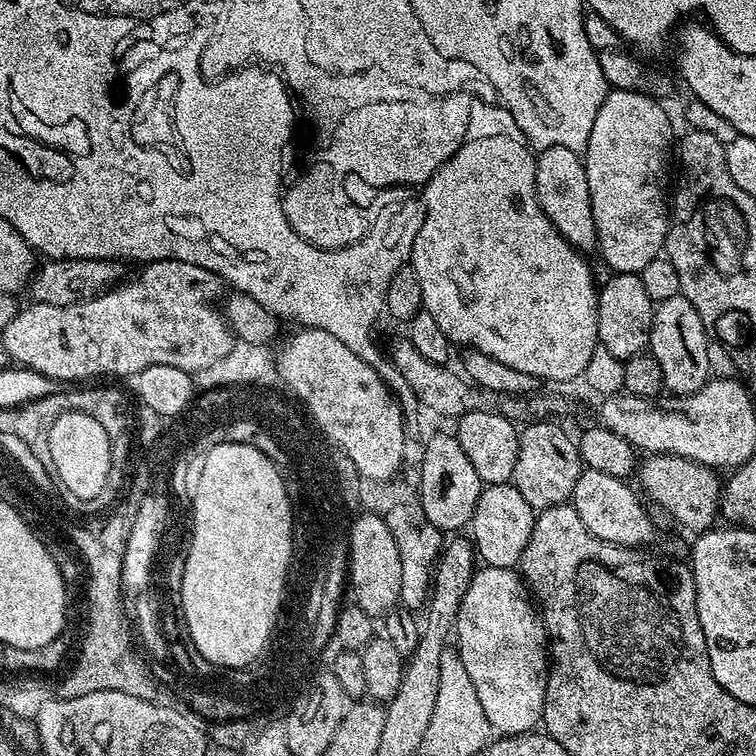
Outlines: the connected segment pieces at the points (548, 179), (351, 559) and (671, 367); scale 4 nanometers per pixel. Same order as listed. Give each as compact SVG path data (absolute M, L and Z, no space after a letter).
M550 146L539 149L536 156L536 197L538 206L554 222L558 234L566 238L581 252L591 253L597 247L596 227L594 226L594 210L590 202L590 182L586 182L586 166L581 153L566 150L566 146Z
M365 511L346 532L347 583L351 599L366 614L383 618L400 604L402 586L402 558L398 554L398 542L390 534L390 526L383 515Z
M675 296L659 301L652 314L652 333L648 339L650 354L662 370L664 388L672 391L676 398L691 396L700 391L710 379L708 371L712 368L712 356L708 353L710 337L698 318L698 310L690 306L685 296Z

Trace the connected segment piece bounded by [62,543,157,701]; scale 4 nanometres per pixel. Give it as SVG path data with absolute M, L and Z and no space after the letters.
M98 543L94 554L100 556L87 562L92 564L92 632L88 632L88 644L85 645L80 668L76 669L76 675L65 685L62 699L82 698L95 692L121 692L134 698L155 701L157 696L153 669L140 665L132 656L131 649L128 649L129 642L134 638L134 628L130 623L129 609L128 612L124 609L126 593L122 582L121 556L109 555L104 550Z

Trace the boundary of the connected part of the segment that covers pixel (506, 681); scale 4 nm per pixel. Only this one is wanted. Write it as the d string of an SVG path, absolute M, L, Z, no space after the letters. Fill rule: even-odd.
M487 566L477 571L458 610L454 644L495 733L519 736L543 721L550 641L519 571Z

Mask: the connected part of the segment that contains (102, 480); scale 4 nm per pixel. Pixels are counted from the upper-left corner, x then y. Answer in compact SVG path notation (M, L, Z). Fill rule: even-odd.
M64 412L56 417L54 426L48 431L48 449L55 479L63 490L74 494L80 502L104 496L112 473L112 443L102 422L95 420L90 412Z

